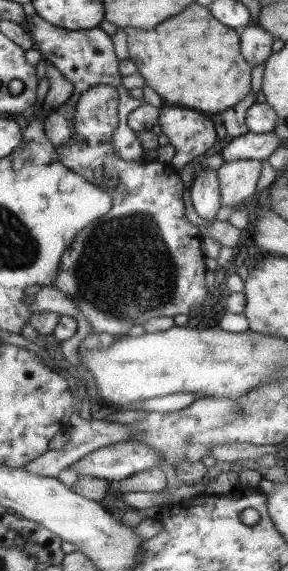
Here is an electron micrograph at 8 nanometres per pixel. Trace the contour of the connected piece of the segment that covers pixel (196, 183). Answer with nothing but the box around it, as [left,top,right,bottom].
[190,169,223,221]

